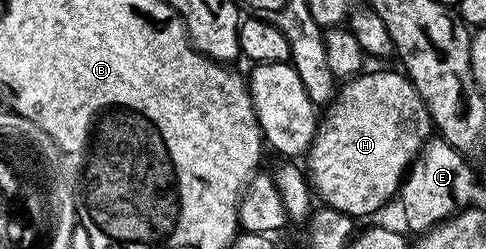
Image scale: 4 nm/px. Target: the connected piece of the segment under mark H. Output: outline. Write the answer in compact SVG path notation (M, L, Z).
M369 71L336 89L307 153L307 179L320 203L354 218L379 211L398 195L410 164L431 136L429 111L408 76Z

